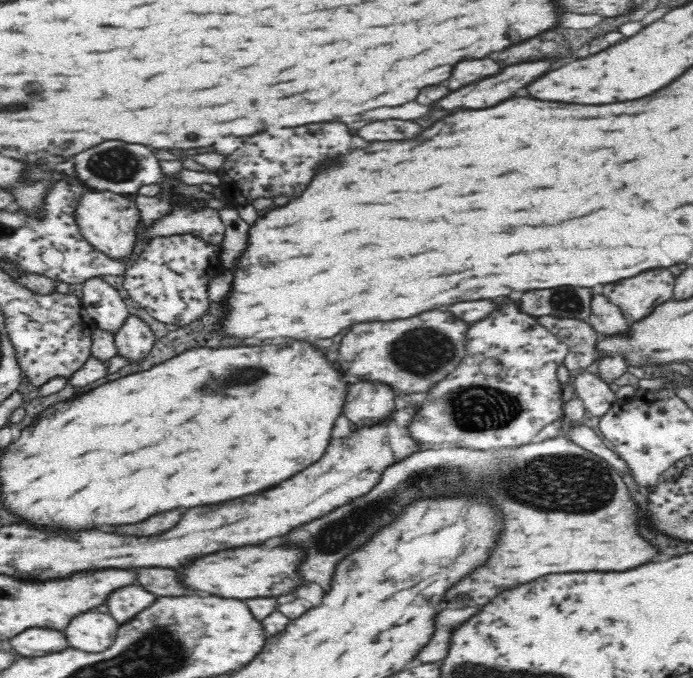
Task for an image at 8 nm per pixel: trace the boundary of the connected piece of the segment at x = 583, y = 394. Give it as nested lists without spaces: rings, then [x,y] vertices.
[[[576,374],[572,384],[576,388],[576,396],[594,416],[602,418],[604,414],[608,414],[612,404],[618,400],[616,394],[610,390],[610,386],[600,378],[596,378],[594,374]]]

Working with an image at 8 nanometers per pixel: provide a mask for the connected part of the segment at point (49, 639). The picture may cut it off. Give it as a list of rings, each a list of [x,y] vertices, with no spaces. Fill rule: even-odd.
[[[26,628],[8,640],[10,640],[10,648],[24,658],[46,656],[46,654],[70,648],[62,632],[48,630],[48,628]]]

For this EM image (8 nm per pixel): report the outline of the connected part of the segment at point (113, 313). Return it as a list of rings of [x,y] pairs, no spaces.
[[[96,276],[84,282],[82,292],[84,292],[82,304],[86,312],[94,318],[96,326],[104,332],[116,334],[128,316],[126,304],[122,302],[118,290],[114,290],[108,282]]]

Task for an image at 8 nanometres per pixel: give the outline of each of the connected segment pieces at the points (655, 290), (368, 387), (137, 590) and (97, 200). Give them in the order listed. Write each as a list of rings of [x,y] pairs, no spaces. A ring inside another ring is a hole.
[[[650,270],[642,276],[608,284],[602,290],[602,294],[622,310],[628,324],[646,318],[650,312],[654,312],[656,304],[672,300],[672,292],[674,276],[668,270]]]
[[[378,382],[348,384],[348,394],[342,406],[342,414],[352,422],[354,428],[374,426],[386,420],[396,408],[396,394],[390,386]]]
[[[130,586],[130,588],[120,588],[110,596],[106,602],[110,608],[110,614],[120,622],[126,624],[138,616],[144,608],[156,602],[156,596],[146,592],[142,586]]]
[[[92,190],[82,196],[82,202],[78,204],[78,210],[76,210],[76,220],[84,238],[110,260],[124,262],[134,256],[134,246],[140,240],[140,234],[136,234],[136,228],[142,226],[140,212],[134,204],[134,196],[120,196],[114,192]]]

